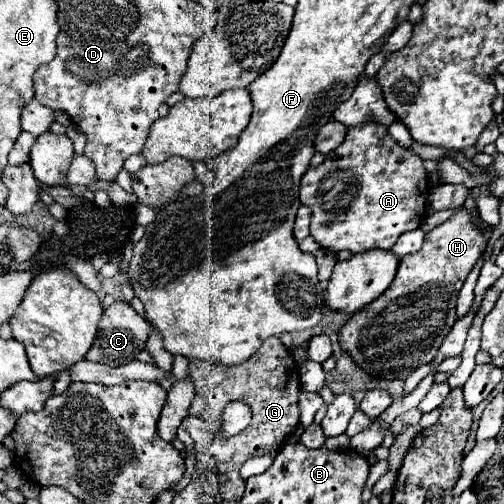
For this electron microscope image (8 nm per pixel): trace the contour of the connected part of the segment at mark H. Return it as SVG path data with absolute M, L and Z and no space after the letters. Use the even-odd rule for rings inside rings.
M462 207L446 223L432 229L420 251L398 263L398 273L374 303L354 313L340 329L340 347L370 377L408 379L420 365L430 363L456 321L458 293L482 257L486 235Z

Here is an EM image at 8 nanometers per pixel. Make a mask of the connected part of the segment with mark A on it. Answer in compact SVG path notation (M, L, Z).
M378 123L350 127L344 143L328 153L322 165L310 167L300 183L300 201L312 209L310 235L334 253L390 249L404 231L420 227L426 199L428 177L422 159L402 149Z

